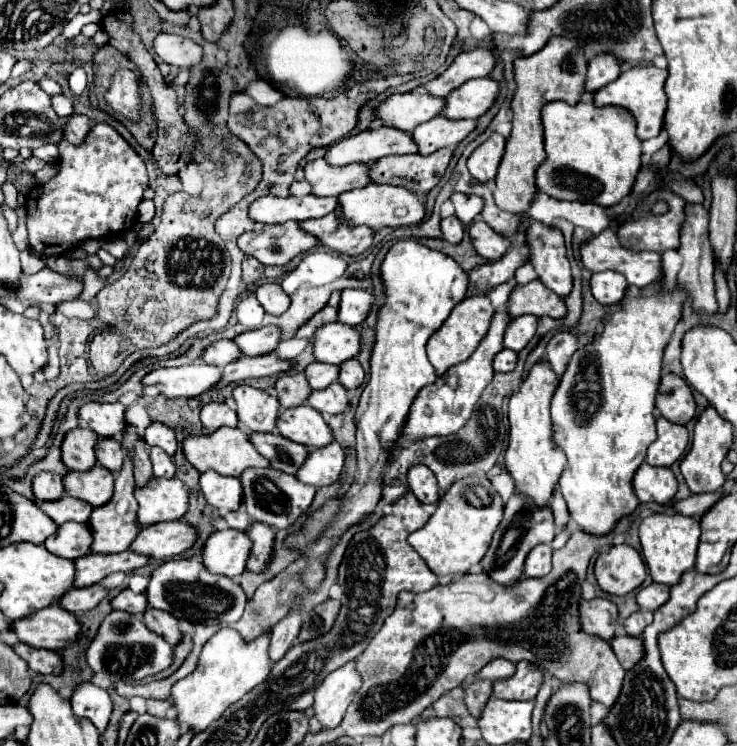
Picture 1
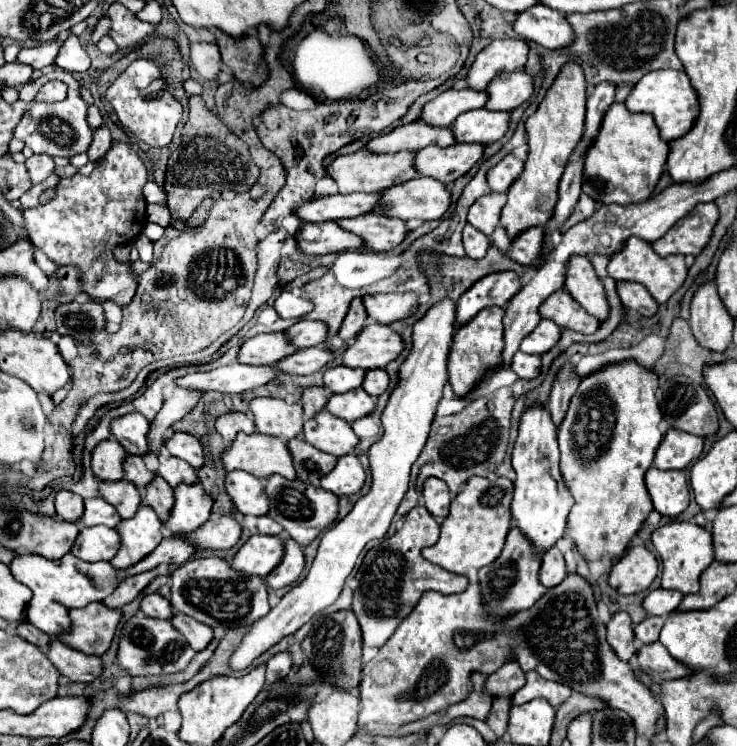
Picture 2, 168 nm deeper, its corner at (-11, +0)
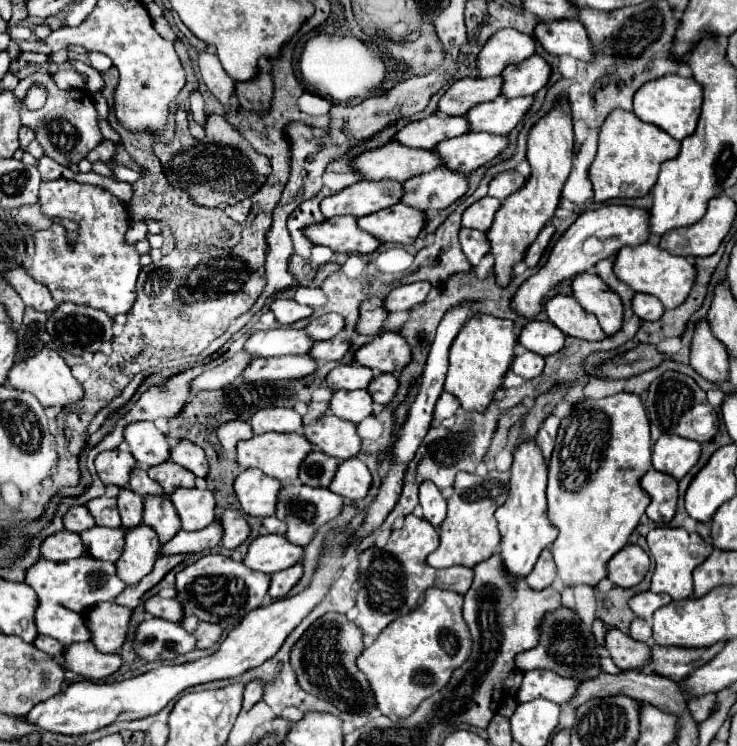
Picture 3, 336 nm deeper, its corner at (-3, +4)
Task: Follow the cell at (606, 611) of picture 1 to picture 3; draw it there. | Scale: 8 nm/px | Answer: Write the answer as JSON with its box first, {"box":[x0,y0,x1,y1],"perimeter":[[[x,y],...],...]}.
{"box":[605,628,649,670],"perimeter":[[[617,628],[607,630],[605,648],[621,670],[641,668],[649,660],[649,646],[645,642],[635,642],[631,636],[623,634]]]}

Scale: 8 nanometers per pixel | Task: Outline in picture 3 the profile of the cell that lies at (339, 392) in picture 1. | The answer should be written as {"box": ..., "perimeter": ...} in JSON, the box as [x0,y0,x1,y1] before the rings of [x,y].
{"box":[329,390,373,424],"perimeter":[[[335,390],[329,410],[341,420],[359,424],[363,418],[371,416],[371,404],[373,400],[367,390]]]}

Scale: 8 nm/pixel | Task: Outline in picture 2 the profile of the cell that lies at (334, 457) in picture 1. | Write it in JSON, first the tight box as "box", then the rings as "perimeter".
{"box":[321,454,365,496],"perimeter":[[[355,454],[341,456],[335,470],[321,480],[321,486],[337,496],[353,496],[365,484],[365,470]]]}

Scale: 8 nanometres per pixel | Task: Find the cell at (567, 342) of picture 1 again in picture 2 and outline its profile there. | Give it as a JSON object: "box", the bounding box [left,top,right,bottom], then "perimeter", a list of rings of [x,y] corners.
{"box":[547,368,579,428],"perimeter":[[[565,368],[559,372],[555,384],[553,384],[553,392],[551,392],[551,398],[547,402],[547,412],[551,414],[551,420],[553,424],[559,428],[559,424],[563,422],[565,418],[565,412],[569,408],[569,402],[575,394],[579,386],[579,376],[571,370],[571,368]]]}

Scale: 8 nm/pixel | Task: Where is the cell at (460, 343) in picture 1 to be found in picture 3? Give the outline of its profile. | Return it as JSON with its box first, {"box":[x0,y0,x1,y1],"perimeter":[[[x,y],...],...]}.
{"box":[445,314,517,410],"perimeter":[[[473,314],[459,330],[455,342],[451,344],[451,364],[445,380],[445,392],[453,394],[465,410],[485,410],[485,406],[489,406],[489,402],[495,398],[495,392],[501,388],[503,374],[515,356],[513,348],[517,344],[517,336],[513,326],[515,324],[511,320],[489,314]]]}

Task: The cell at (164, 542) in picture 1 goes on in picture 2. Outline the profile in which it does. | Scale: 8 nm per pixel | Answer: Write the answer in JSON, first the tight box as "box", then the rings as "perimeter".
{"box":[187,516,241,550],"perimeter":[[[219,516],[217,520],[209,520],[205,526],[201,526],[199,530],[195,530],[195,532],[191,532],[191,534],[187,534],[187,538],[195,544],[195,546],[199,546],[199,550],[229,550],[229,548],[233,548],[235,544],[237,544],[237,540],[241,538],[241,524],[233,518],[233,516]]]}

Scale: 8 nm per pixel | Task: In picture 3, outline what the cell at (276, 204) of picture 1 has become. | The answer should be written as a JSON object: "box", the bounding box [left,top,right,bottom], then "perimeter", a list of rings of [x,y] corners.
{"box":[321,180,403,218],"perimeter":[[[361,180],[337,194],[323,198],[321,212],[327,214],[327,218],[339,216],[339,214],[351,214],[359,218],[397,204],[401,192],[403,192],[401,184],[395,180],[383,180],[383,182]]]}

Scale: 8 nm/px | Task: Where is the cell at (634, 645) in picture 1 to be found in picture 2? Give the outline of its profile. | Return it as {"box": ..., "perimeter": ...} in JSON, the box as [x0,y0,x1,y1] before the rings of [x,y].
{"box":[637,642,691,680],"perimeter":[[[661,642],[643,646],[637,652],[637,664],[645,674],[649,674],[655,680],[675,680],[691,674],[691,670],[687,670],[681,662],[675,662],[675,658],[671,658],[667,648],[661,646]]]}

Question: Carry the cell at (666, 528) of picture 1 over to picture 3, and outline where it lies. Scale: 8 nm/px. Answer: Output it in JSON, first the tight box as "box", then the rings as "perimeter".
{"box":[647,528,713,600],"perimeter":[[[655,528],[647,534],[647,544],[655,558],[651,590],[657,594],[665,592],[673,600],[689,598],[693,594],[691,572],[695,566],[699,566],[713,552],[713,546],[705,538],[701,538],[697,532],[687,532],[685,528]]]}

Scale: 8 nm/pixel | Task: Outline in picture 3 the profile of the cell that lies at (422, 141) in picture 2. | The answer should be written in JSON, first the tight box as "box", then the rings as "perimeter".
{"box":[395,114,467,150],"perimeter":[[[431,114],[423,120],[415,120],[405,124],[397,134],[395,142],[411,148],[427,148],[431,150],[435,144],[447,138],[455,138],[467,134],[467,118],[463,116],[439,116]]]}

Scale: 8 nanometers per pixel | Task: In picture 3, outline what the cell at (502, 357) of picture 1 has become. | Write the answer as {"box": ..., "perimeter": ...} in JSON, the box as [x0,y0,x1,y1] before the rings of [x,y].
{"box":[511,352,543,378],"perimeter":[[[523,352],[523,354],[519,354],[519,356],[515,356],[513,358],[513,362],[511,362],[511,370],[515,372],[515,374],[519,374],[519,376],[523,376],[523,378],[535,378],[535,376],[539,376],[541,374],[541,370],[543,370],[543,358],[539,356],[539,354],[533,354],[533,352]]]}

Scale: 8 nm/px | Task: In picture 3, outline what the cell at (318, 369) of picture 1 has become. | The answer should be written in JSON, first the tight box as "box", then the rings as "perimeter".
{"box":[325,364,373,390],"perimeter":[[[345,364],[345,366],[337,366],[333,368],[325,382],[331,390],[359,390],[359,388],[367,388],[367,384],[373,378],[373,370],[371,368],[363,368],[363,366],[355,366],[355,364]]]}

